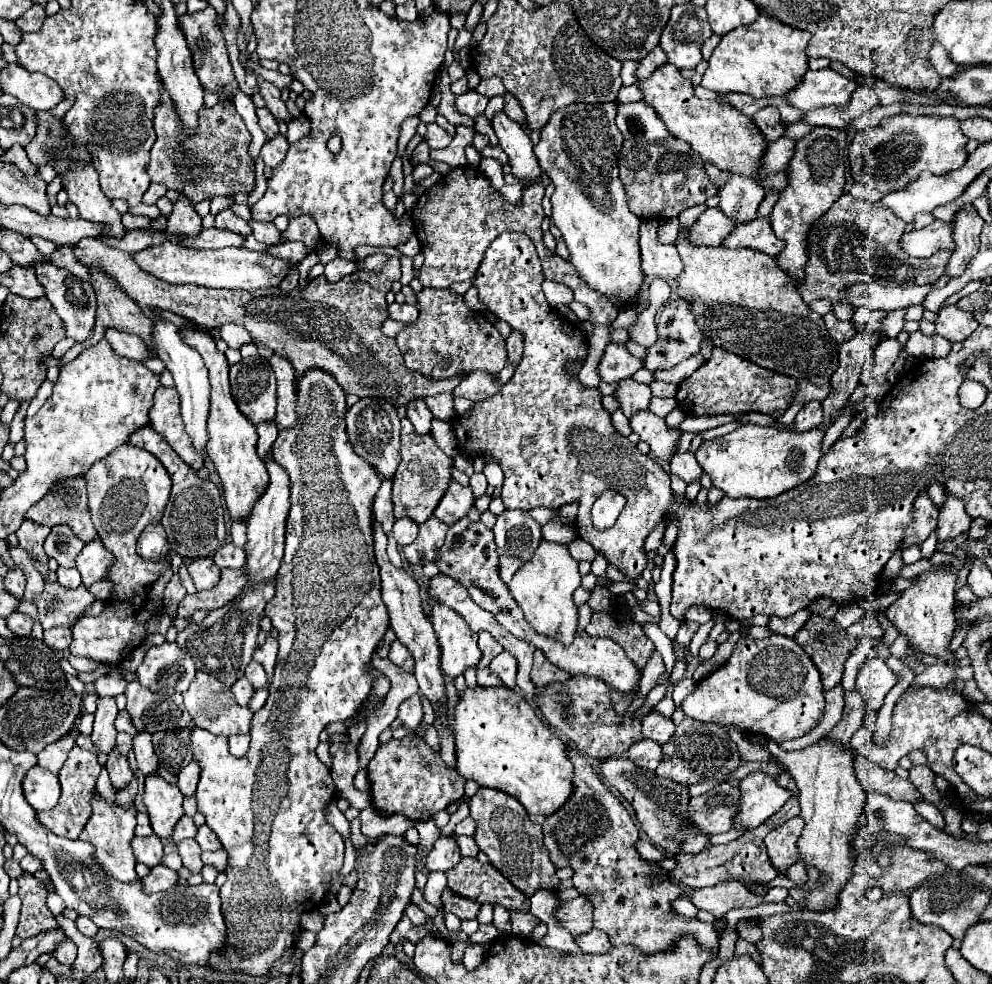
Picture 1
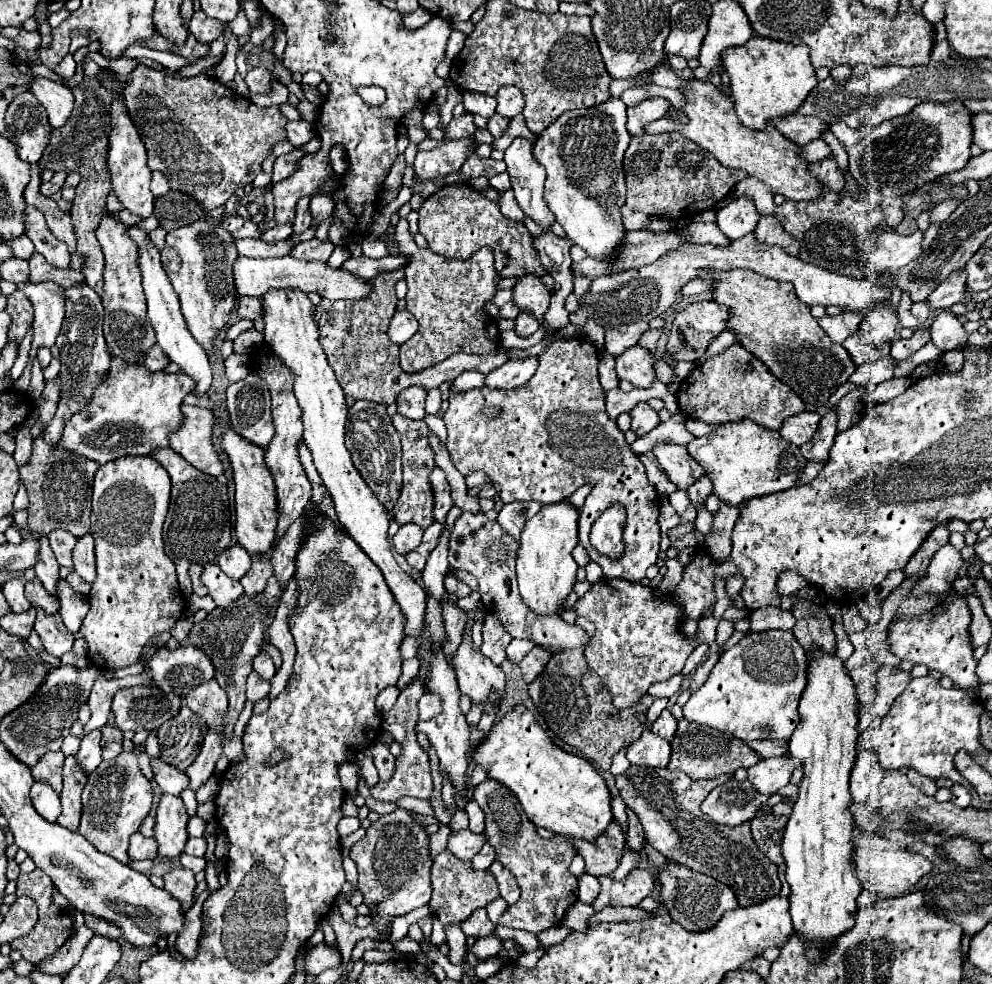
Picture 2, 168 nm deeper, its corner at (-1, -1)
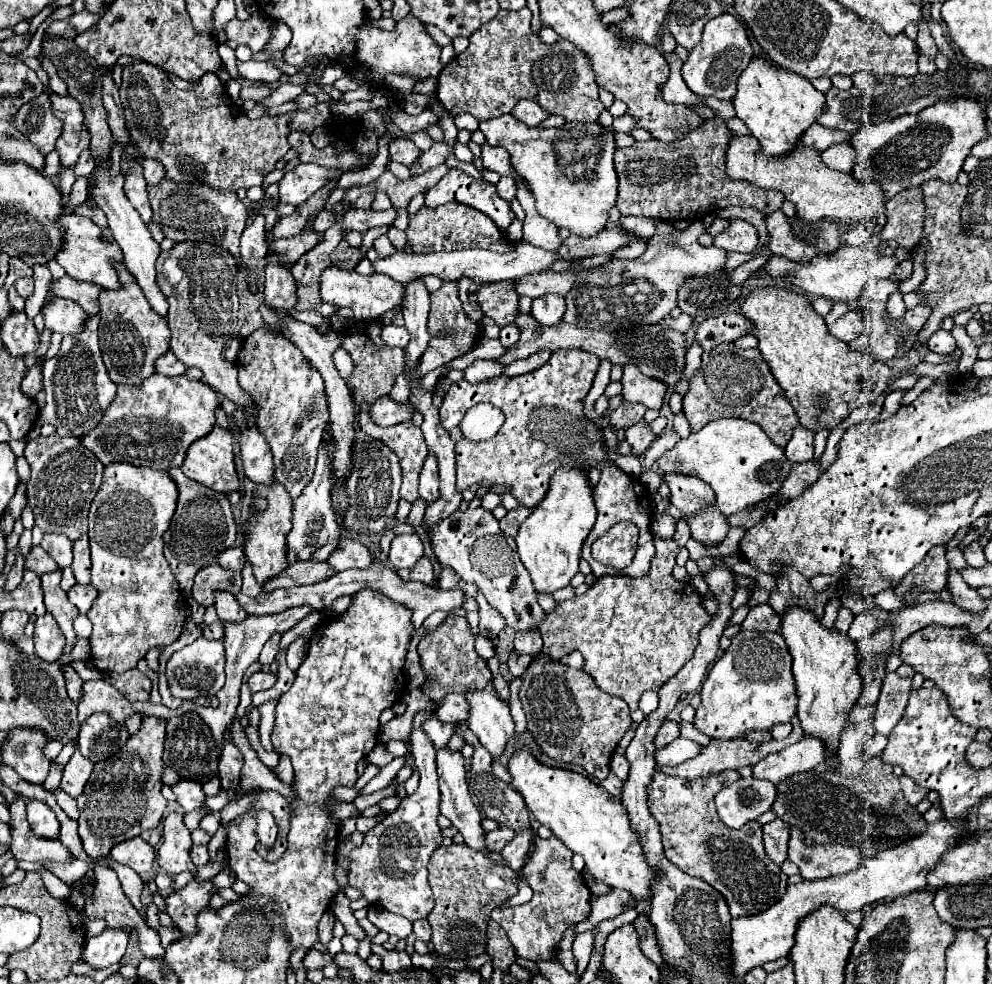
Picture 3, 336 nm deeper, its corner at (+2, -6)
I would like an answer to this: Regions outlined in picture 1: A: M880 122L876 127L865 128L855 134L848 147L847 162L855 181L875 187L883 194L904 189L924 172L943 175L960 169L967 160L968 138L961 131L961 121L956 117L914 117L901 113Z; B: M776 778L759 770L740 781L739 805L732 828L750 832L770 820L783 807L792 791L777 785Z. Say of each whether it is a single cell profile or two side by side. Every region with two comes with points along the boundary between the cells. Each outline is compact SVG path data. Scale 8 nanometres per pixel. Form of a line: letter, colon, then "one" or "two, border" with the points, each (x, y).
A: one
B: one

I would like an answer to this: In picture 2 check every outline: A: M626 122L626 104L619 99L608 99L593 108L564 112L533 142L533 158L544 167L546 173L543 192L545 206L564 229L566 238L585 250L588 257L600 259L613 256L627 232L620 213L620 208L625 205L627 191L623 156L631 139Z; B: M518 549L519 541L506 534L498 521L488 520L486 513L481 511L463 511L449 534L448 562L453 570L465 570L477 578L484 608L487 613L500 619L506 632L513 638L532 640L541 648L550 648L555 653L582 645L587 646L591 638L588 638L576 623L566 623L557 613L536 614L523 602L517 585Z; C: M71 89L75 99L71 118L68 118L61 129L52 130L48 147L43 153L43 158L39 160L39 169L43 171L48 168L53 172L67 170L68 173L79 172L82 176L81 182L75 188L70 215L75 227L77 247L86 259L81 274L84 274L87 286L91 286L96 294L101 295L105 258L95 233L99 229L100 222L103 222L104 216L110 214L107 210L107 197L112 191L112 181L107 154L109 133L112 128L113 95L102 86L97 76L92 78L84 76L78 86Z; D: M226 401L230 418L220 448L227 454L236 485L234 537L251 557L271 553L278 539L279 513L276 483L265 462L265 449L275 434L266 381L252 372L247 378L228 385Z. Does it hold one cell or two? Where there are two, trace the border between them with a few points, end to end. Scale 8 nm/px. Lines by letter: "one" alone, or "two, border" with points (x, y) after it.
A: one
B: one
C: one
D: two, border (228, 426), (243, 439), (264, 449)

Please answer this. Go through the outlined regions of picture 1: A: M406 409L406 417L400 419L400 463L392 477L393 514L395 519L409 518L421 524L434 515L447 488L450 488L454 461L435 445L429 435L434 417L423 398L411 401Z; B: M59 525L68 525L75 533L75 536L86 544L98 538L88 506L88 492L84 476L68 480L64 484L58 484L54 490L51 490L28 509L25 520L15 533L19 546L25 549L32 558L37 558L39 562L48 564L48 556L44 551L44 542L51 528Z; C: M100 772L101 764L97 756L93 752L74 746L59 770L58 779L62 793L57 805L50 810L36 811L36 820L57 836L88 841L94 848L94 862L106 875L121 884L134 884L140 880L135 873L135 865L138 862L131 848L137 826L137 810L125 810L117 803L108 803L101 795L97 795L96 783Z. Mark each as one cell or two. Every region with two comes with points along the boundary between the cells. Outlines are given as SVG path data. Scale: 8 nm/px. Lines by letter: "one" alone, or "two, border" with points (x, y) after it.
A: two, border (407, 416), (416, 432), (428, 434)
B: two, border (25, 520), (29, 518), (50, 528)
C: two, border (96, 795), (91, 800), (91, 816), (80, 831), (79, 837)

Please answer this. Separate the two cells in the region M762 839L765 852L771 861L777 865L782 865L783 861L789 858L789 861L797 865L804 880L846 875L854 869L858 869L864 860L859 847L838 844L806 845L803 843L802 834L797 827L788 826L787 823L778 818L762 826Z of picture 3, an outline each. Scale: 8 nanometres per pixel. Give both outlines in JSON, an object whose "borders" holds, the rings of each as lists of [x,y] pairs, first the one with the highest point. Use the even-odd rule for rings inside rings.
{"borders":[[[[775,819],[762,826],[762,839],[765,852],[771,861],[782,865],[788,859],[788,841],[790,830],[787,823]]],[[[789,826],[789,861],[797,865],[804,880],[826,879],[858,869],[864,858],[859,847],[838,844],[806,845],[797,827]]]]}

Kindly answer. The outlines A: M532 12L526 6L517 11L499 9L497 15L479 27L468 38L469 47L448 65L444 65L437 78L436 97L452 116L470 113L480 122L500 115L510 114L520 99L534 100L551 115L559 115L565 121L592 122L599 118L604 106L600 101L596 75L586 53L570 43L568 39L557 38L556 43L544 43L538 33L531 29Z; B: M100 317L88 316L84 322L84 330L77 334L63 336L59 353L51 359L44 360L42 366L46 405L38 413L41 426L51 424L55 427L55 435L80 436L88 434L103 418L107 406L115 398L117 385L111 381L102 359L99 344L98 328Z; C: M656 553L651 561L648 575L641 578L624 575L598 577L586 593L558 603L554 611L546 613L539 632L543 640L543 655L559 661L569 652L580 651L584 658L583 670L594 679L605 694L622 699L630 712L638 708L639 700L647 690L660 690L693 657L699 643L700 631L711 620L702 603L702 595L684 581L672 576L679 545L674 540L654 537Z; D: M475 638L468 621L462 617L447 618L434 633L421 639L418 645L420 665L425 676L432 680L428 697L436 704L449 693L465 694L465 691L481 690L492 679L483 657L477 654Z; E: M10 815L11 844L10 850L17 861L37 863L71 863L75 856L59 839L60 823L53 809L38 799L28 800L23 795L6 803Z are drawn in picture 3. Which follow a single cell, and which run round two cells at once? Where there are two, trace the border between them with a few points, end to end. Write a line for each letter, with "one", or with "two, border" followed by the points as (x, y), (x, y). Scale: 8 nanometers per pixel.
A: one
B: one
C: one
D: one
E: two, border (28, 800), (25, 806), (25, 815), (32, 831), (42, 837), (58, 838)

